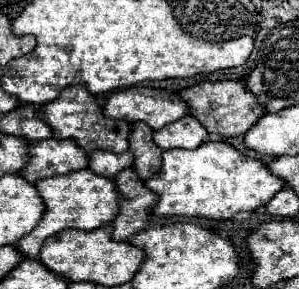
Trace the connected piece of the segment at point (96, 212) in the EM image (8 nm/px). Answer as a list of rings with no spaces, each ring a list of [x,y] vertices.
[[[90,168],[70,172],[66,176],[52,176],[52,178],[38,180],[36,188],[46,204],[44,218],[38,222],[38,226],[30,234],[20,238],[16,244],[16,248],[24,252],[28,258],[38,258],[38,248],[42,248],[44,240],[62,230],[68,230],[68,228],[96,230],[112,222],[114,216],[118,216],[118,192],[114,192],[114,180],[106,176],[94,176]]]

